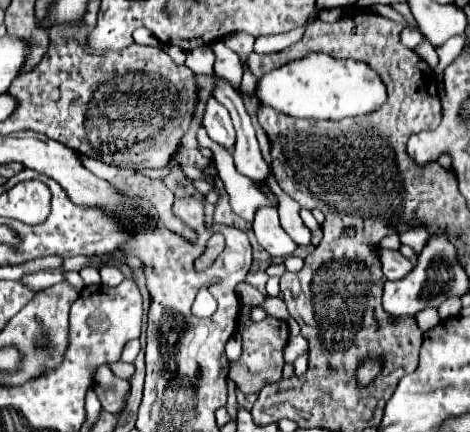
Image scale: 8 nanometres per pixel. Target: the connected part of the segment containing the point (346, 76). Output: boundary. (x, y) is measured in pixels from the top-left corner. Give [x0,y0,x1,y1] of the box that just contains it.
[256,55,386,119]

